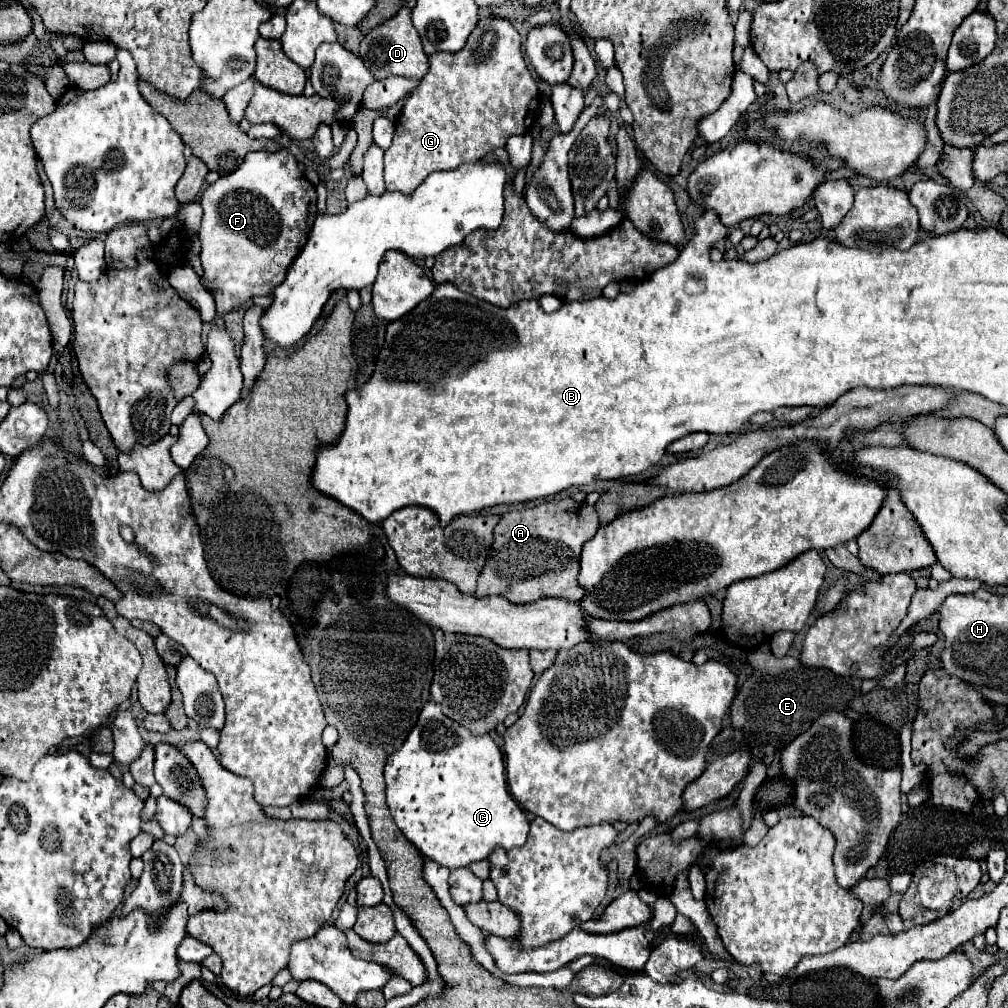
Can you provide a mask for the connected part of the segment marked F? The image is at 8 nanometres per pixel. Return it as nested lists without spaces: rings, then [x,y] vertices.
[[[257,151],[247,153],[243,163],[229,175],[221,177],[217,183],[209,185],[201,195],[203,221],[199,229],[201,239],[201,283],[211,291],[215,299],[217,315],[231,313],[239,309],[247,299],[255,295],[269,295],[287,275],[289,265],[301,253],[307,243],[309,231],[317,217],[317,193],[315,187],[303,175],[297,159],[289,151]]]

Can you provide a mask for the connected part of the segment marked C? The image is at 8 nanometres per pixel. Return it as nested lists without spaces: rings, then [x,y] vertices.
[[[433,701],[423,707],[417,725],[405,743],[387,759],[385,793],[391,817],[407,841],[411,841],[423,857],[449,869],[467,867],[473,861],[487,859],[495,847],[521,847],[529,833],[527,815],[509,793],[499,747],[489,735],[475,737],[469,729],[443,715],[441,707]]]

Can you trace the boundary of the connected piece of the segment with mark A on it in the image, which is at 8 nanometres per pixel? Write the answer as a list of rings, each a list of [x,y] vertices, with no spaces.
[[[559,499],[559,501],[545,501],[539,507],[533,509],[521,509],[521,511],[509,511],[501,515],[499,523],[495,525],[493,531],[493,545],[491,553],[487,557],[487,563],[479,575],[477,581],[477,591],[475,597],[491,597],[491,595],[501,595],[509,599],[515,605],[525,605],[525,603],[535,603],[539,599],[563,599],[567,603],[577,603],[583,597],[583,587],[577,585],[577,563],[579,563],[579,553],[581,547],[591,535],[595,535],[599,527],[597,519],[597,509],[595,505],[587,503],[577,503],[573,499]]]

